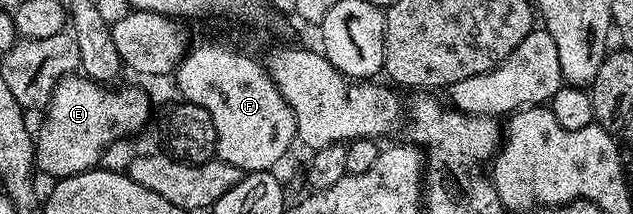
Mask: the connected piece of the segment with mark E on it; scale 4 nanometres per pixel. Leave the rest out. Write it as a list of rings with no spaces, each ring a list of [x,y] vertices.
[[[76,74],[55,87],[45,115],[34,137],[35,167],[42,175],[44,172],[50,178],[62,178],[90,172],[114,140],[123,140],[146,126],[147,119],[152,119],[153,108],[151,112],[151,100],[139,88],[115,89]]]

